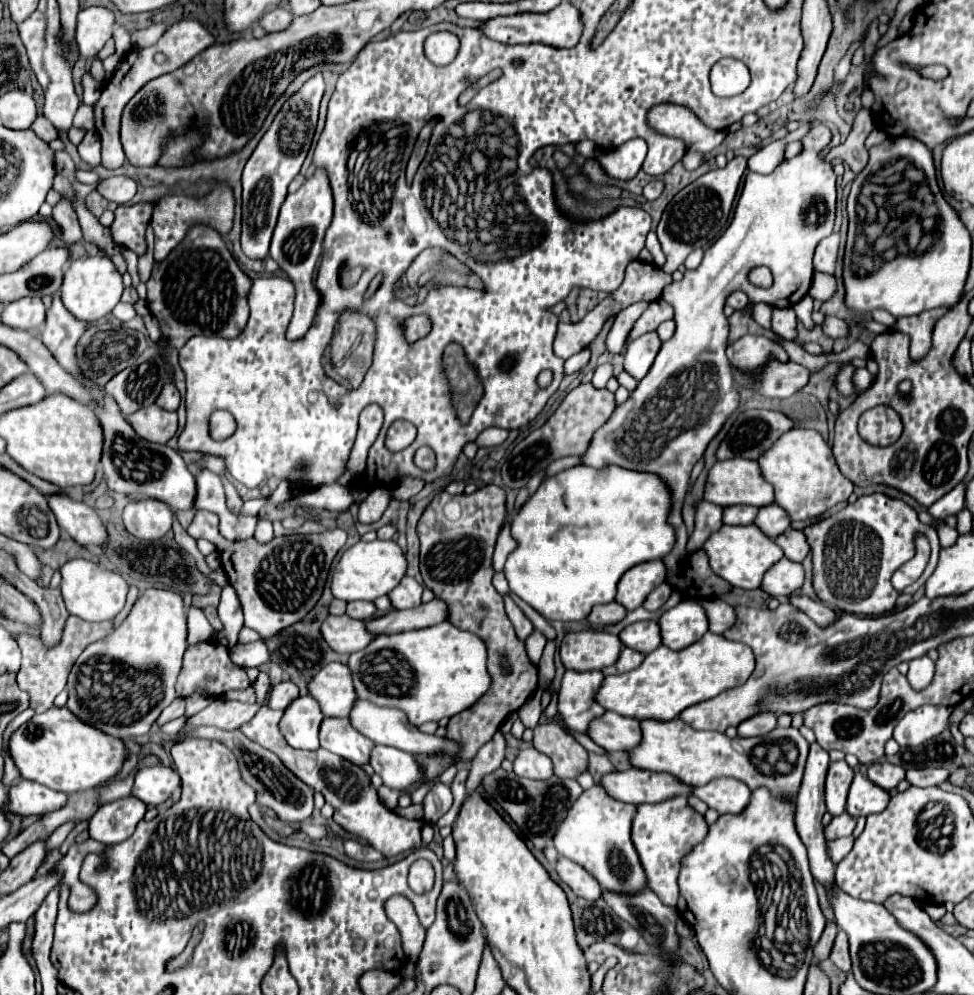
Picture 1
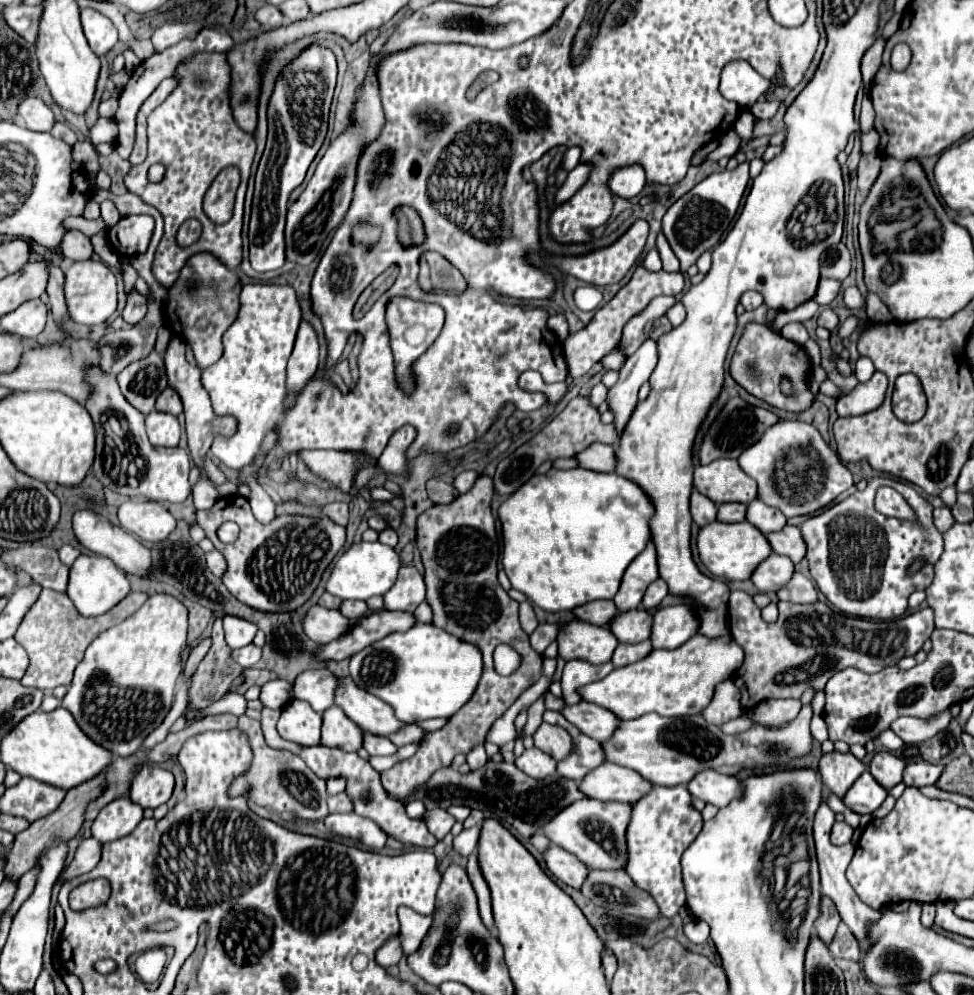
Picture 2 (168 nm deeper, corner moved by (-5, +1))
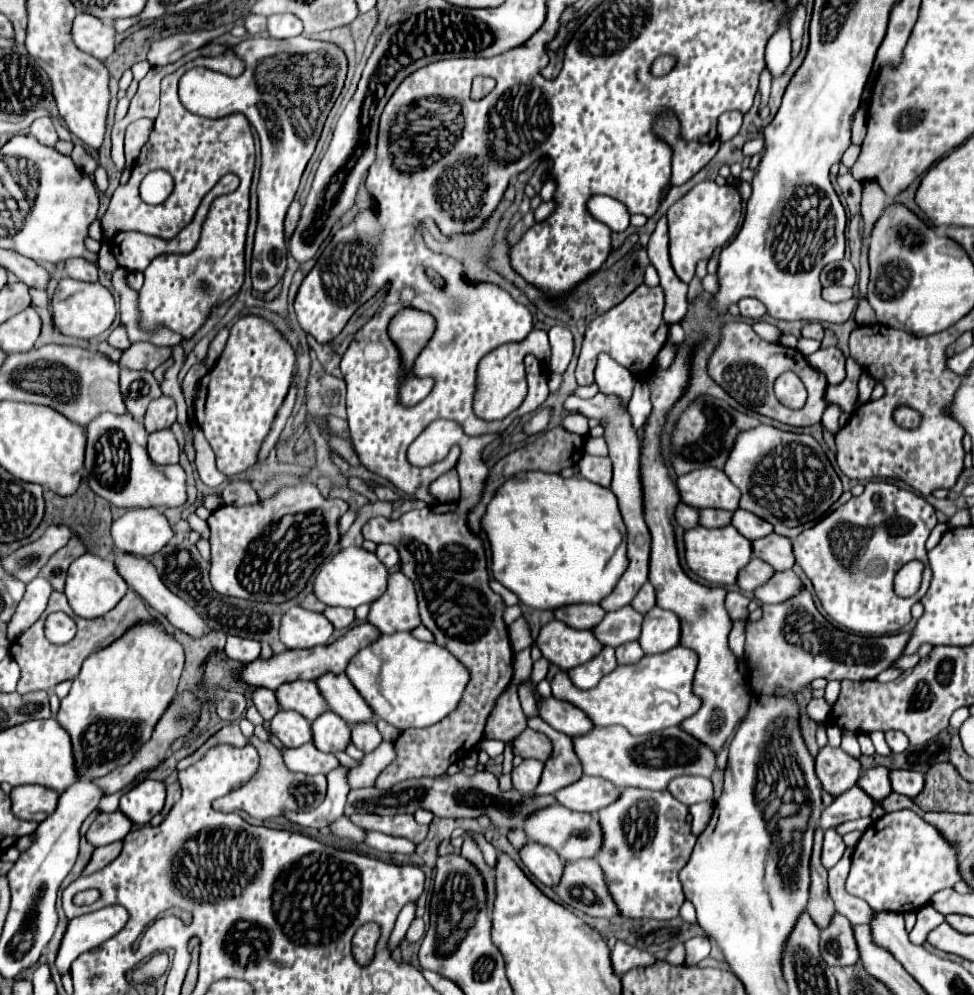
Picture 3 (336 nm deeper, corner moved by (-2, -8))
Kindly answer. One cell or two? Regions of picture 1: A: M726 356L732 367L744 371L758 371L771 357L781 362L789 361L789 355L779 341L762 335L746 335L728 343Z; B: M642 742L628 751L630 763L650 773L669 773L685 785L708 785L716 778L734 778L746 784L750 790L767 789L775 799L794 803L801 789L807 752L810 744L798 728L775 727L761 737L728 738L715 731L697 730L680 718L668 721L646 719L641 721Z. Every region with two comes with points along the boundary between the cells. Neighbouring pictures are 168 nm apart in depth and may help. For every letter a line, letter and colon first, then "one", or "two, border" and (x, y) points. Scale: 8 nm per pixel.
A: one
B: one

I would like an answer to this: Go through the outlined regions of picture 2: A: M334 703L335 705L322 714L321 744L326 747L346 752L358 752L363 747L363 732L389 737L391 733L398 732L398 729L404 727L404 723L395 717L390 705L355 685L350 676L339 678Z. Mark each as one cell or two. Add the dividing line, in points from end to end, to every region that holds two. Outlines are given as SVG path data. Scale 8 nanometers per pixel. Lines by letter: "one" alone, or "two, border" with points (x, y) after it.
A: two, border (335, 705), (349, 718), (363, 731)

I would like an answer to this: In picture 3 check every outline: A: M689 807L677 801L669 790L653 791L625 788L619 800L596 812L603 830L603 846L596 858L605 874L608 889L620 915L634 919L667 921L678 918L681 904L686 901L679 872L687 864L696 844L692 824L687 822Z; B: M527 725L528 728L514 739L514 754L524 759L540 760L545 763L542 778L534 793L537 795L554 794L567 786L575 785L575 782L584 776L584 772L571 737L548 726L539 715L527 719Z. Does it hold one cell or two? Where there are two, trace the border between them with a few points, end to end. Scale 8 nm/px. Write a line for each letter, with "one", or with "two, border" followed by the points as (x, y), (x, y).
A: one
B: two, border (528, 727), (544, 733), (550, 740), (552, 751), (546, 763)

